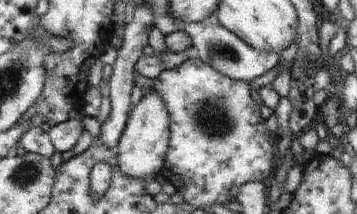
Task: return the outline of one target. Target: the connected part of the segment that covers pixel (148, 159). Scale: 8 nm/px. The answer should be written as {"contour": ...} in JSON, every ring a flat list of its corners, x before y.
{"contour":[[148,90,134,109,130,110,126,127,116,147,117,162,125,176,143,178,152,173,160,174,169,146,169,127,169,111,164,98,156,90]]}

